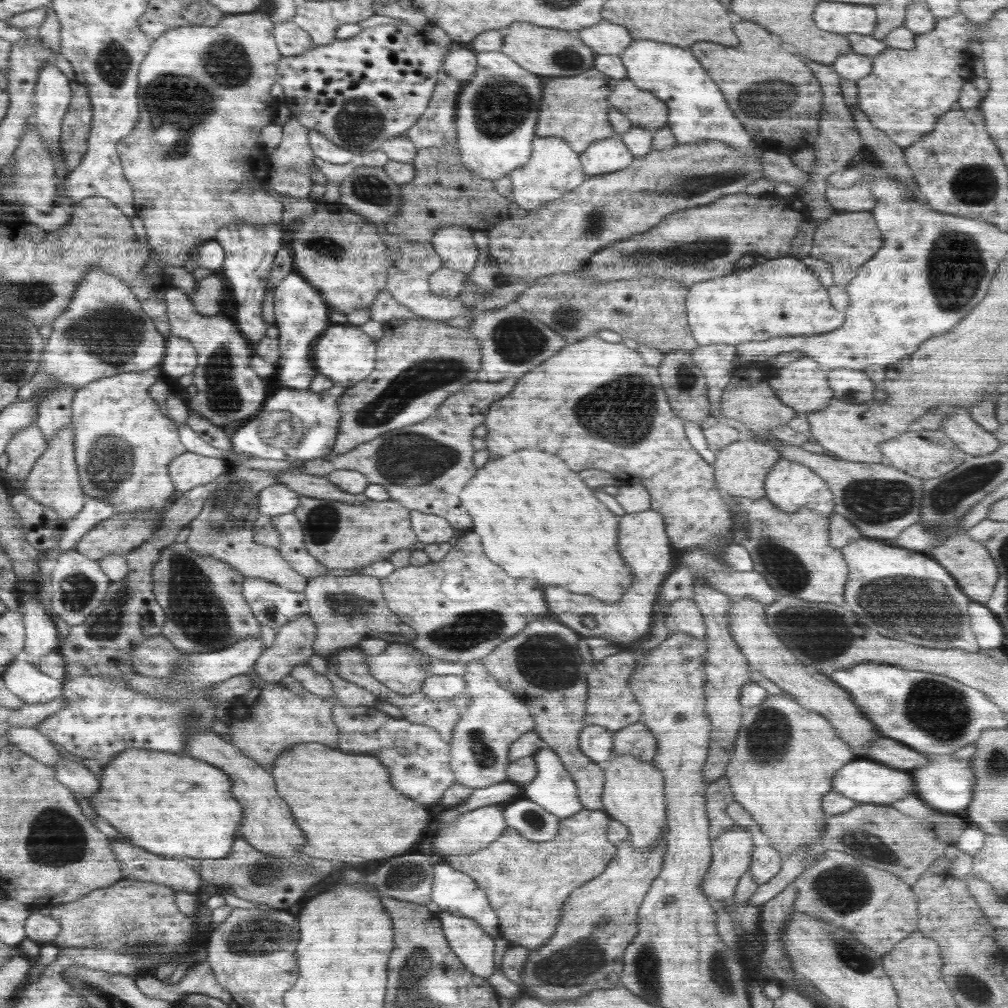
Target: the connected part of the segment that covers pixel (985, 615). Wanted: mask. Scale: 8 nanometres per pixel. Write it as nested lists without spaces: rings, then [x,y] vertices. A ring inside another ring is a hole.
[[[978,602],[968,604],[968,616],[972,618],[972,632],[976,634],[976,642],[981,651],[988,651],[986,648],[1000,648],[1002,646],[1002,626],[996,622],[996,616]]]

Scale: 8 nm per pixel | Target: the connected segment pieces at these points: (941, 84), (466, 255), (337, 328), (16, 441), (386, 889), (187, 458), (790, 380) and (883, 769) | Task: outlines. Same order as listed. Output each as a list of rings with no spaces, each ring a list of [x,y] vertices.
[[[960,12],[955,14],[954,16],[948,18],[937,18],[936,24],[934,28],[927,33],[916,34],[914,37],[914,46],[910,50],[899,49],[894,47],[888,47],[880,54],[874,55],[872,57],[873,66],[871,68],[870,74],[864,76],[864,78],[860,78],[855,83],[857,84],[857,104],[861,111],[870,119],[870,122],[882,132],[885,132],[888,135],[888,138],[894,143],[897,144],[900,148],[905,149],[908,146],[912,146],[915,142],[918,142],[925,134],[928,134],[933,129],[933,124],[936,124],[939,116],[944,114],[951,113],[950,106],[954,104],[954,102],[958,101],[960,98],[960,90],[966,82],[972,82],[974,80],[976,74],[979,72],[979,59],[974,60],[976,53],[970,49],[969,42],[970,39],[976,41],[977,40],[977,32],[985,27],[985,23],[979,24],[971,24],[969,20]]]
[[[446,225],[437,228],[431,238],[442,265],[464,276],[468,276],[478,262],[479,250],[472,231],[460,225]]]
[[[332,324],[314,346],[314,364],[318,374],[332,379],[333,384],[354,386],[363,381],[375,367],[377,344],[356,326]]]
[[[35,420],[30,426],[18,431],[5,448],[5,453],[9,456],[9,466],[5,471],[7,476],[25,480],[47,446],[44,431]]]
[[[406,852],[403,855],[394,855],[386,859],[375,874],[367,876],[367,883],[373,888],[378,888],[376,892],[381,897],[392,897],[404,902],[426,905],[431,902],[434,865],[441,861],[442,857],[435,853]]]
[[[186,451],[168,464],[168,474],[175,490],[183,493],[201,484],[215,481],[225,468],[226,463],[221,458]]]
[[[799,358],[768,378],[776,397],[798,414],[824,410],[834,398],[828,372],[818,364],[813,358]]]
[[[856,760],[856,762],[846,764],[844,768],[838,770],[838,774],[834,774],[834,784],[831,787],[832,791],[839,792],[842,796],[852,798],[856,802],[874,802],[874,804],[890,804],[904,796],[916,794],[916,785],[912,776],[908,776],[902,770],[894,770],[894,768],[888,768],[884,764],[876,764],[870,760]]]

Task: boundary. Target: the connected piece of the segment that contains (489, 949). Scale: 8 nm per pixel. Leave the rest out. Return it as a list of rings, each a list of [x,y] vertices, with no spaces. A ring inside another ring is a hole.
[[[437,913],[443,931],[452,952],[461,963],[476,976],[488,978],[496,968],[494,966],[494,939],[471,918]]]

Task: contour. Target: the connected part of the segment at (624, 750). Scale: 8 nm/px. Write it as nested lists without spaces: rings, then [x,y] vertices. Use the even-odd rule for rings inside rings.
[[[636,722],[613,733],[613,754],[638,757],[653,761],[658,750],[658,741],[645,724]]]

